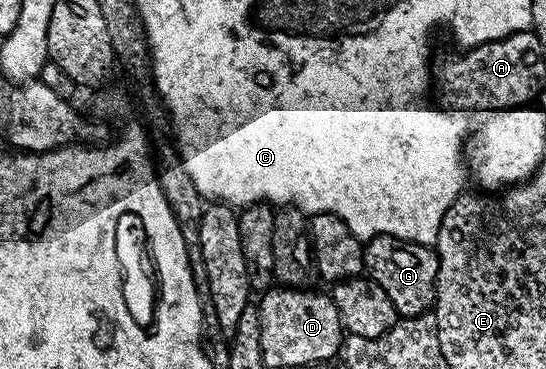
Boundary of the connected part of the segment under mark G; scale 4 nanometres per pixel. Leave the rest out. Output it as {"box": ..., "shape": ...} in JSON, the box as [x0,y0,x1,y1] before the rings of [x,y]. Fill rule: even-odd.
{"box":[362,236,438,317],"shape":[[[374,236],[362,249],[364,272],[388,294],[399,317],[431,311],[438,286],[438,253],[429,244],[412,244],[394,236]]]}

